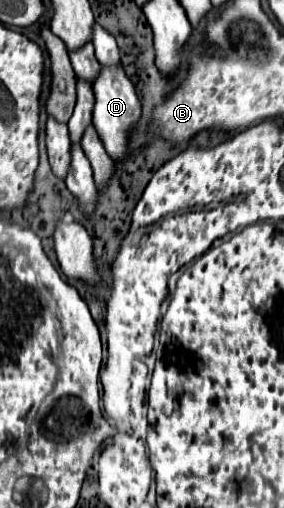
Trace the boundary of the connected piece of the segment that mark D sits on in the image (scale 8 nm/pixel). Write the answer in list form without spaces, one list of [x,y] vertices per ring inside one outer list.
[[[103,65],[93,81],[93,95],[95,95],[95,107],[93,107],[95,129],[99,131],[99,137],[103,139],[103,145],[107,147],[111,159],[123,159],[129,141],[127,129],[141,117],[141,103],[135,95],[135,87],[127,79],[121,65]]]

